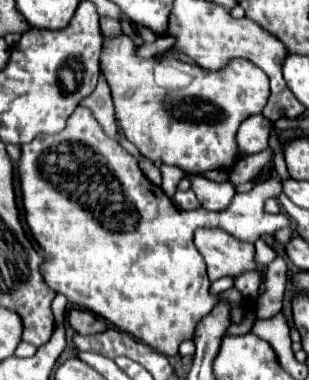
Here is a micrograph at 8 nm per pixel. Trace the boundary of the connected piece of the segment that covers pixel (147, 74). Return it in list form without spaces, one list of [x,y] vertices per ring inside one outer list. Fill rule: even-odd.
[[[125,33],[117,37],[103,35],[103,51],[99,61],[101,73],[111,89],[115,105],[115,119],[121,133],[147,157],[151,163],[161,161],[163,165],[175,165],[189,173],[205,173],[209,169],[233,169],[237,163],[237,129],[243,119],[261,113],[269,99],[269,79],[261,69],[249,65],[249,61],[233,61],[225,73],[205,73],[201,67],[191,67],[179,61],[143,59],[137,55],[137,45]]]

